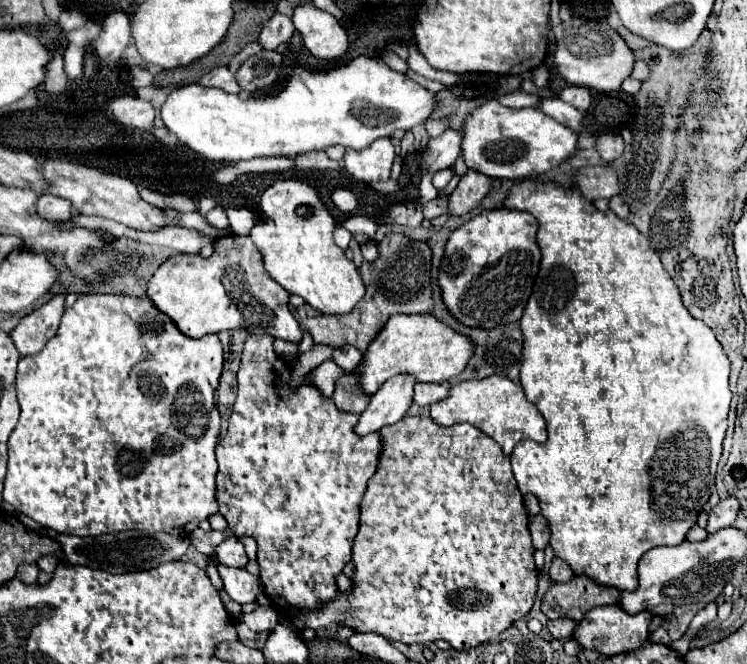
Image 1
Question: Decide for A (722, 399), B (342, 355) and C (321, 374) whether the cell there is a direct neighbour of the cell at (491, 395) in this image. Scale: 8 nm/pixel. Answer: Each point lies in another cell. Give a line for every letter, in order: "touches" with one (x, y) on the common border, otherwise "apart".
A: touches (539, 412)
B: apart
C: apart

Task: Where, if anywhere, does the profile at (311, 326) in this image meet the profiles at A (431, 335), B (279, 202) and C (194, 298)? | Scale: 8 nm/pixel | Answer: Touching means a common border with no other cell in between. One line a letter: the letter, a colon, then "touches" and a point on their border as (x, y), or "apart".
A: touches (387, 320)
B: touches (357, 303)
C: touches (299, 325)

